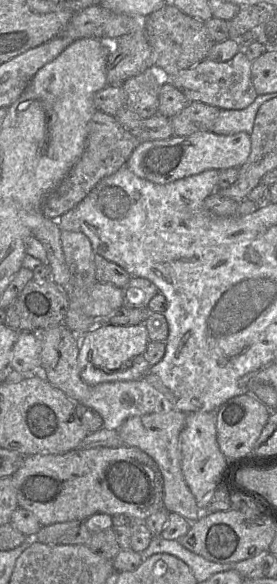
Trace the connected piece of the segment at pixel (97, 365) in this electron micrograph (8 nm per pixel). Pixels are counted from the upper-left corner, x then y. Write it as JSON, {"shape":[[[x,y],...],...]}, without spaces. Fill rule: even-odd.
{"shape":[[[105,321],[79,336],[78,367],[81,379],[90,386],[105,382],[138,380],[147,374],[151,365],[145,359],[148,331],[144,323],[135,326],[114,326]]]}

